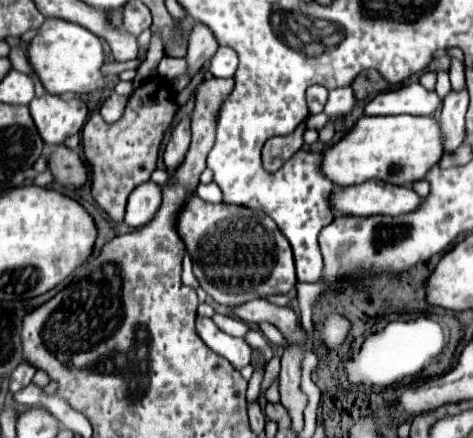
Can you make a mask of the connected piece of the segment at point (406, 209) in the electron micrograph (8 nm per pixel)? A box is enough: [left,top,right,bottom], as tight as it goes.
[329,183,423,217]

